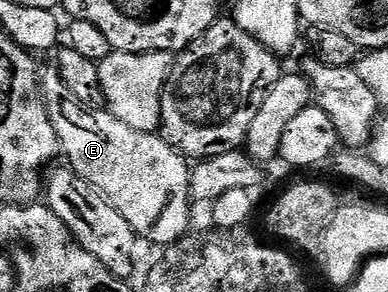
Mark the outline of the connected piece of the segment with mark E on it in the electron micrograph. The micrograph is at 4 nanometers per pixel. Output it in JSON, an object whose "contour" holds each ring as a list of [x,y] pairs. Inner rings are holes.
{"contour":[[[56,69],[42,70],[39,86],[41,98],[45,101],[45,112],[57,134],[57,145],[63,159],[65,155],[64,162],[69,170],[87,180],[111,204],[115,213],[119,213],[119,217],[123,217],[123,221],[131,225],[138,240],[145,242],[146,239],[147,242],[158,243],[165,249],[182,239],[190,230],[190,160],[180,155],[171,145],[167,145],[167,141],[161,138],[160,134],[136,131],[131,129],[131,125],[123,125],[123,121],[110,115],[108,110],[90,111],[88,107],[84,107],[75,97],[75,93],[71,93],[71,89],[63,85],[61,74]]]}

